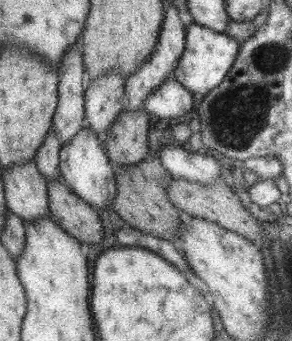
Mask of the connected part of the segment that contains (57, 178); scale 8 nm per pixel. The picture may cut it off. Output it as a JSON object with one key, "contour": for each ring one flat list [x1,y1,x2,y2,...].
{"contour":[[50,129,44,137,42,146,36,149,36,153,34,153,34,159,32,159,34,166,46,182,65,183,59,171,60,148,54,131]]}

